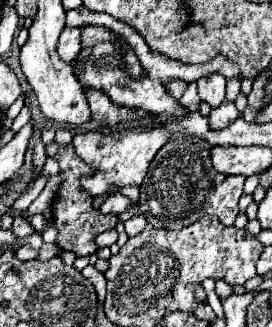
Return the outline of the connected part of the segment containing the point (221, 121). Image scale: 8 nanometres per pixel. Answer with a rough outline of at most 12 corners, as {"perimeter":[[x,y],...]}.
{"perimeter":[[230,101],[210,111],[210,129],[226,129],[240,111]]}

